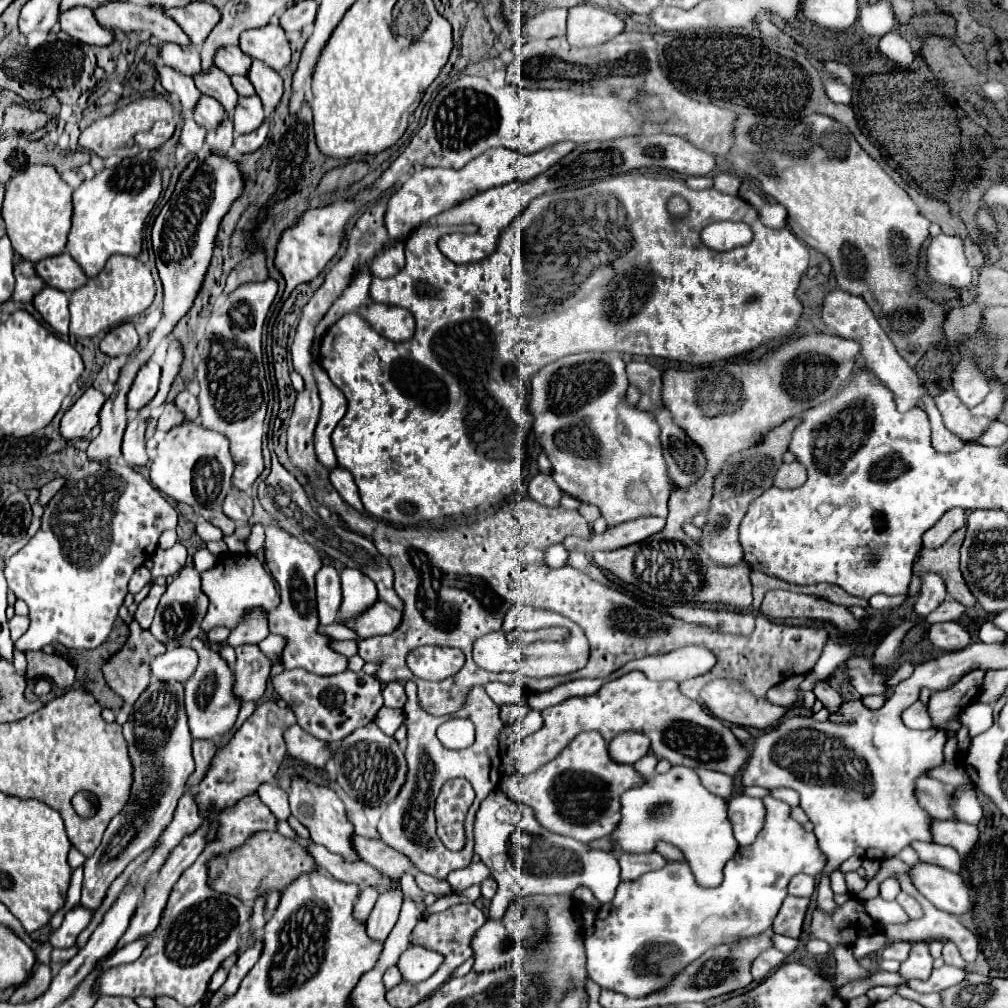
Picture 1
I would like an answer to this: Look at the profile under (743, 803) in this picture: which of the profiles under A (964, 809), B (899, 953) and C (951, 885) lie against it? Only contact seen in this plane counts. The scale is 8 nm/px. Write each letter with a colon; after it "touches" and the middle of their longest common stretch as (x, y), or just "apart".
A: apart
B: apart
C: apart

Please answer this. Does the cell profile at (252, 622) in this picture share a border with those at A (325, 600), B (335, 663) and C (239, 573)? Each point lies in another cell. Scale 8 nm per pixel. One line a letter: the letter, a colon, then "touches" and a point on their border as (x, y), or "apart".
A: apart
B: touches (268, 623)
C: touches (248, 611)

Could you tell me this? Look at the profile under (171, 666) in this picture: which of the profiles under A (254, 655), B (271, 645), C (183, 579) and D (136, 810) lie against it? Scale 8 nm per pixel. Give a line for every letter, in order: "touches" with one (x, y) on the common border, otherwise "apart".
A: apart
B: apart
C: touches (178, 645)
D: touches (166, 680)

